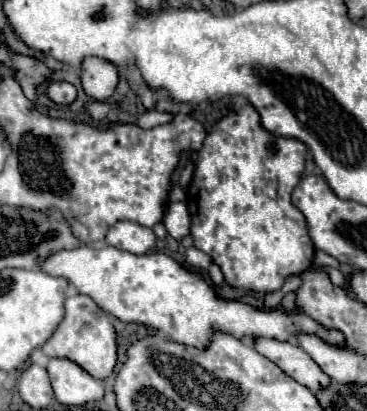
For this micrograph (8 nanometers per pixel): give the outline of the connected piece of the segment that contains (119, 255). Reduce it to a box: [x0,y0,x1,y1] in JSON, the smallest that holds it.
[39,244,347,350]

